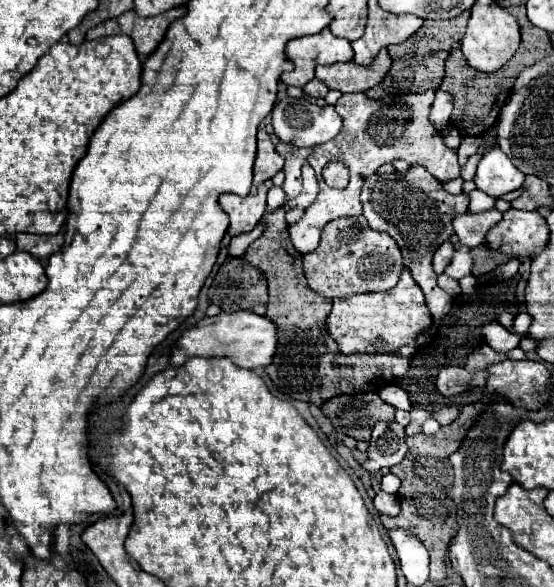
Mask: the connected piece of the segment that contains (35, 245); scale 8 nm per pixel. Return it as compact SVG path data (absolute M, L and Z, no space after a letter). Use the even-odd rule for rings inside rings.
M62 232L54 236L38 236L38 234L18 234L16 236L16 248L32 254L38 260L52 256L56 250L60 250L62 242L64 242Z

